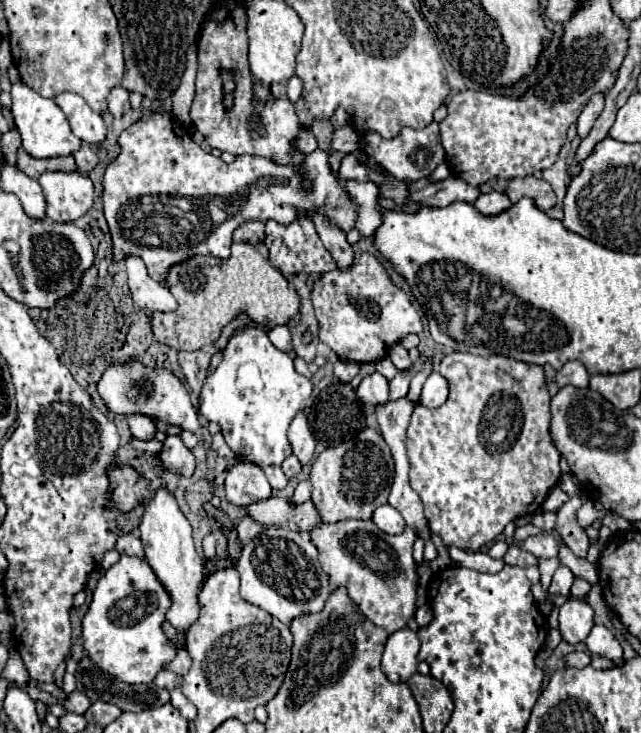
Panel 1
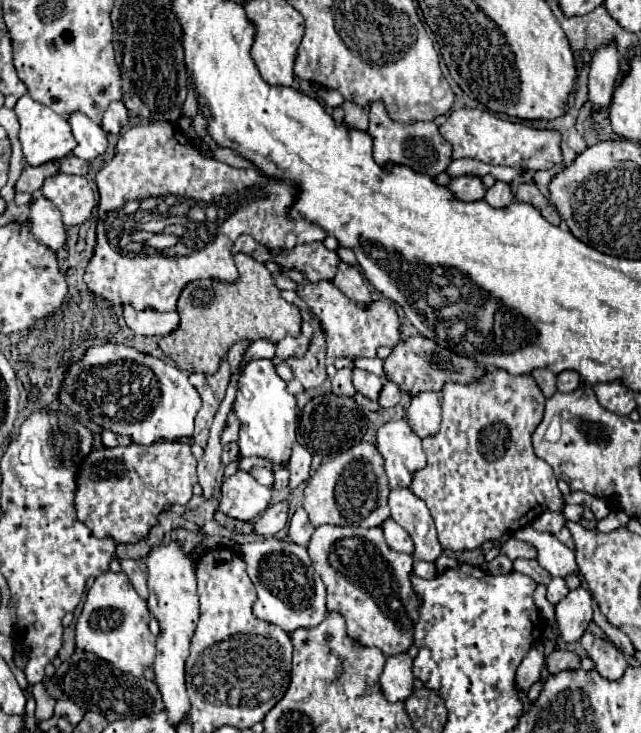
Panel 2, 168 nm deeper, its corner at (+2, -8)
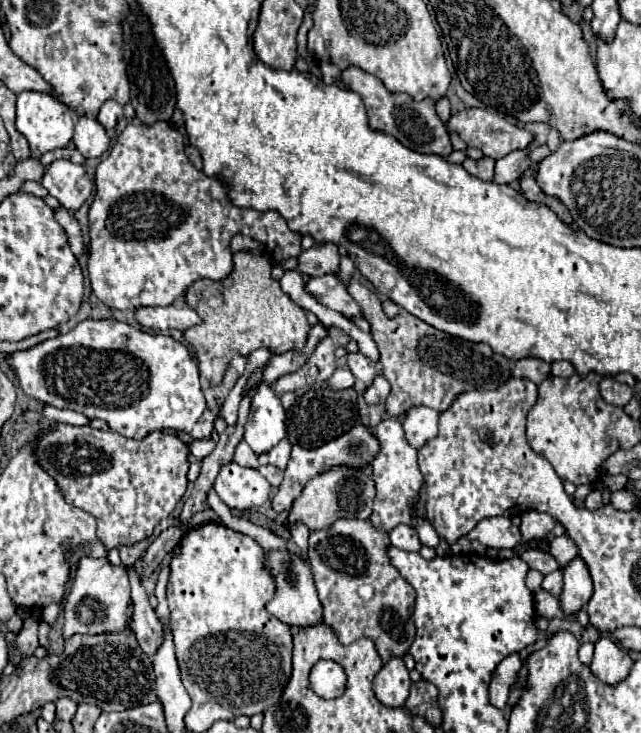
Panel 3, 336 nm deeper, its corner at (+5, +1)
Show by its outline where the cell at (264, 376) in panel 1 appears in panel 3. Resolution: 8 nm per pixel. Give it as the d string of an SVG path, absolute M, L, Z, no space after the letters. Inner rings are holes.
M260 384L252 398L244 440L260 456L270 452L286 436L286 412L272 384Z

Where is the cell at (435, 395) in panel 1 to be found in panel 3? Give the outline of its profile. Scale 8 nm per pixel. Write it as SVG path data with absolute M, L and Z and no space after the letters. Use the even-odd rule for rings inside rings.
M426 406L410 408L404 418L404 432L406 440L420 450L428 440L438 434L438 412Z

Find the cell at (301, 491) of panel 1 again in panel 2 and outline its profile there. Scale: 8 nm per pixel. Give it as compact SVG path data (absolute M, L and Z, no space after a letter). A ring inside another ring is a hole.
M299 507L295 511L295 515L291 517L291 521L289 521L289 537L291 537L291 541L295 541L297 545L307 545L313 531L315 531L315 527L309 523L309 519L305 515L305 509Z

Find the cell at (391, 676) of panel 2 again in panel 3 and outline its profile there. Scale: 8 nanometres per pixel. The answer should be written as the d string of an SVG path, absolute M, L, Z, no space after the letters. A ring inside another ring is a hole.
M392 658L382 666L382 670L374 678L374 694L388 708L400 708L406 704L408 690L412 680L402 658Z

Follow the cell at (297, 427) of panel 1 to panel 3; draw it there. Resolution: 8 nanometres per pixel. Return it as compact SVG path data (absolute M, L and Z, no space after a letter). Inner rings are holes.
M352 426L346 434L342 434L340 438L334 438L332 442L326 442L320 448L306 450L302 446L294 446L288 468L284 472L284 482L272 500L272 508L276 512L288 510L292 506L292 502L298 498L298 494L302 492L302 488L306 486L306 482L310 482L310 478L322 474L322 470L328 470L330 466L350 466L356 470L366 470L372 464L372 460L376 458L378 450L380 450L378 440L374 438L374 432L368 426Z

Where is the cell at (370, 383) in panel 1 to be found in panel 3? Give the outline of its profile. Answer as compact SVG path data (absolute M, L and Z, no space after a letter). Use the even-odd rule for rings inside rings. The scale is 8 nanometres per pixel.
M348 352L346 360L348 360L348 368L354 374L354 378L364 382L366 386L370 386L372 380L376 378L376 374L378 374L378 366L360 352Z

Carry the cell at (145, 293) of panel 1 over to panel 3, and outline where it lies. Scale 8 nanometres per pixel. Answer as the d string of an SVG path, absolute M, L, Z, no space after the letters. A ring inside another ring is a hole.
M183 296L164 308L138 308L136 320L142 326L152 328L152 330L160 330L160 332L166 332L172 328L188 330L188 328L202 322L202 318L192 308L188 308Z

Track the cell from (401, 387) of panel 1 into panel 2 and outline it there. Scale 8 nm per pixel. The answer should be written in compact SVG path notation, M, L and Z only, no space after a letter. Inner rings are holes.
M385 381L383 389L381 389L381 395L379 395L379 405L389 409L389 407L395 407L399 401L401 401L401 389L393 383L393 381Z

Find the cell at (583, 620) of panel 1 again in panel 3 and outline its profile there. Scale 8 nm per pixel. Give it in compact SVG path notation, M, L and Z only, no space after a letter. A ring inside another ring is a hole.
M574 558L564 566L564 590L560 594L560 606L566 614L572 614L588 604L592 598L592 578L586 562L582 558Z

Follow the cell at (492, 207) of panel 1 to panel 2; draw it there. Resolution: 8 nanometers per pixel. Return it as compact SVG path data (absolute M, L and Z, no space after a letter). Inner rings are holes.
M497 181L491 189L487 189L485 193L485 201L491 205L491 207L507 207L509 203L513 203L513 193L511 193L511 187L509 183L503 183L503 181Z

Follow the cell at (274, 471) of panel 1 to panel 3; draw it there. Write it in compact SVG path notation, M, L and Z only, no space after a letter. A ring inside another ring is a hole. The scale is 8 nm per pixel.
M242 440L238 446L236 446L236 452L234 452L234 462L238 462L240 466L250 466L250 468L258 468L258 456L250 450L250 446Z

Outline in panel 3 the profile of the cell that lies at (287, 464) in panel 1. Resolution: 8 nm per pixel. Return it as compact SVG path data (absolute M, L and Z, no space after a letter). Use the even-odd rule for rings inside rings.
M260 466L258 468L260 470L260 474L270 482L270 486L274 486L274 488L278 488L280 486L280 482L282 482L282 476L284 476L284 472L280 470L280 468L276 468L276 466Z

